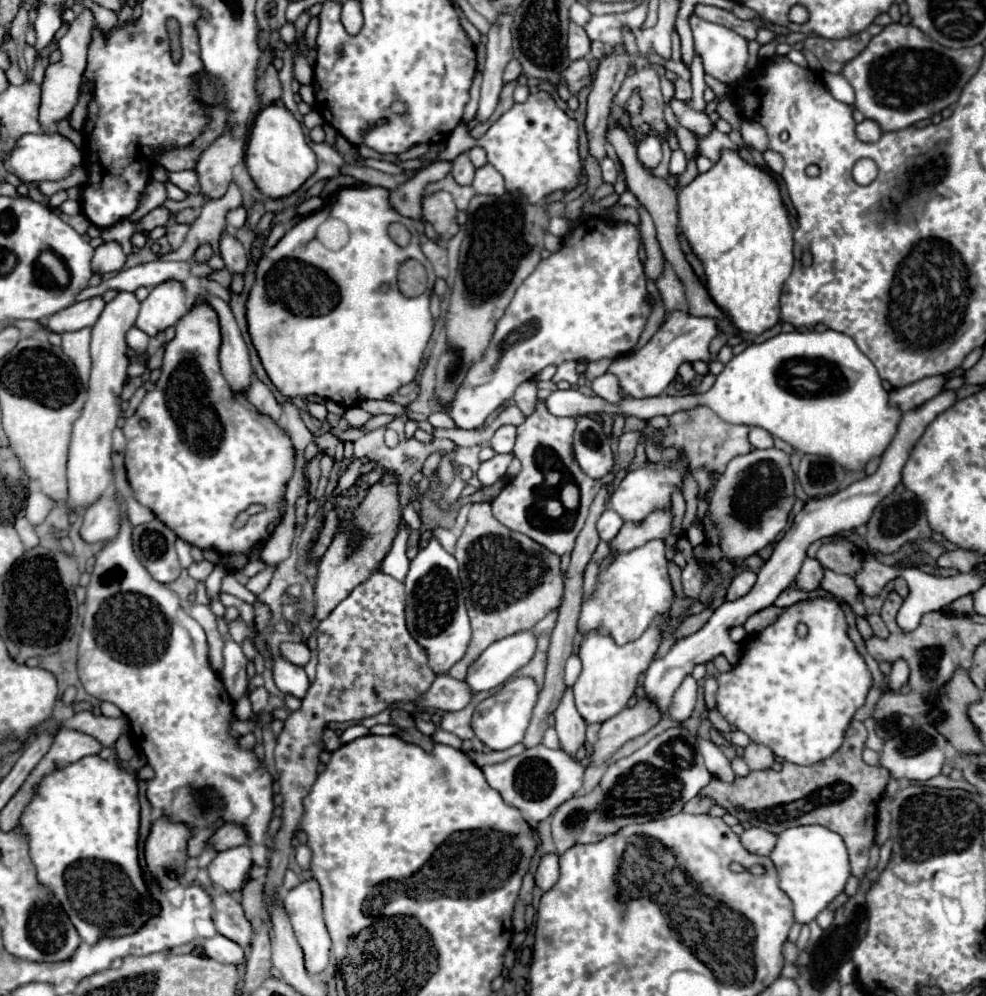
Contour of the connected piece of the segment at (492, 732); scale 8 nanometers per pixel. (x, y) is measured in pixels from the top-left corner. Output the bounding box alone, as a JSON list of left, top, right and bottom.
[472,677,538,751]

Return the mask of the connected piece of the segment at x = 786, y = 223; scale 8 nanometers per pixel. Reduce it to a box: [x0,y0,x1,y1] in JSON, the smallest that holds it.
[676,149,794,335]

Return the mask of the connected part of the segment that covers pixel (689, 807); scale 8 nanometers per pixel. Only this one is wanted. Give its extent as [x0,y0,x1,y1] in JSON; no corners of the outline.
[684,795,712,815]

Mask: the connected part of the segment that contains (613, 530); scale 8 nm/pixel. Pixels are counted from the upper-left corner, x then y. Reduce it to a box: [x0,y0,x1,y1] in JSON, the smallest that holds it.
[596,509,624,543]

